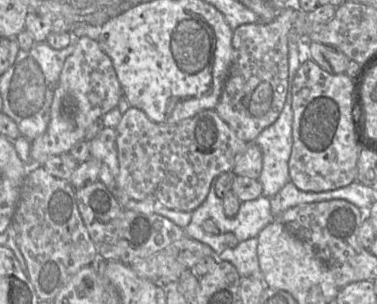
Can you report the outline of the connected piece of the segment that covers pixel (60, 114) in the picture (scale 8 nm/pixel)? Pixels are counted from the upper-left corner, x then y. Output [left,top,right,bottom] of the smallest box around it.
[30,36,124,166]

